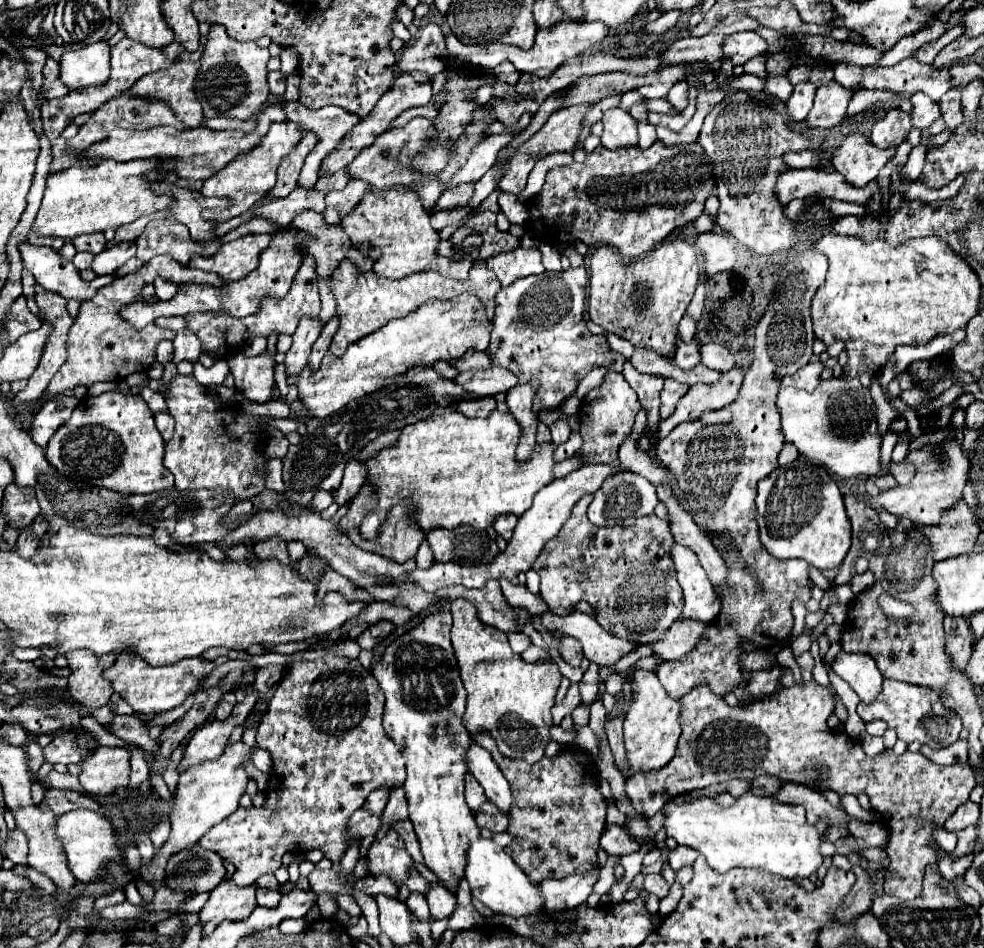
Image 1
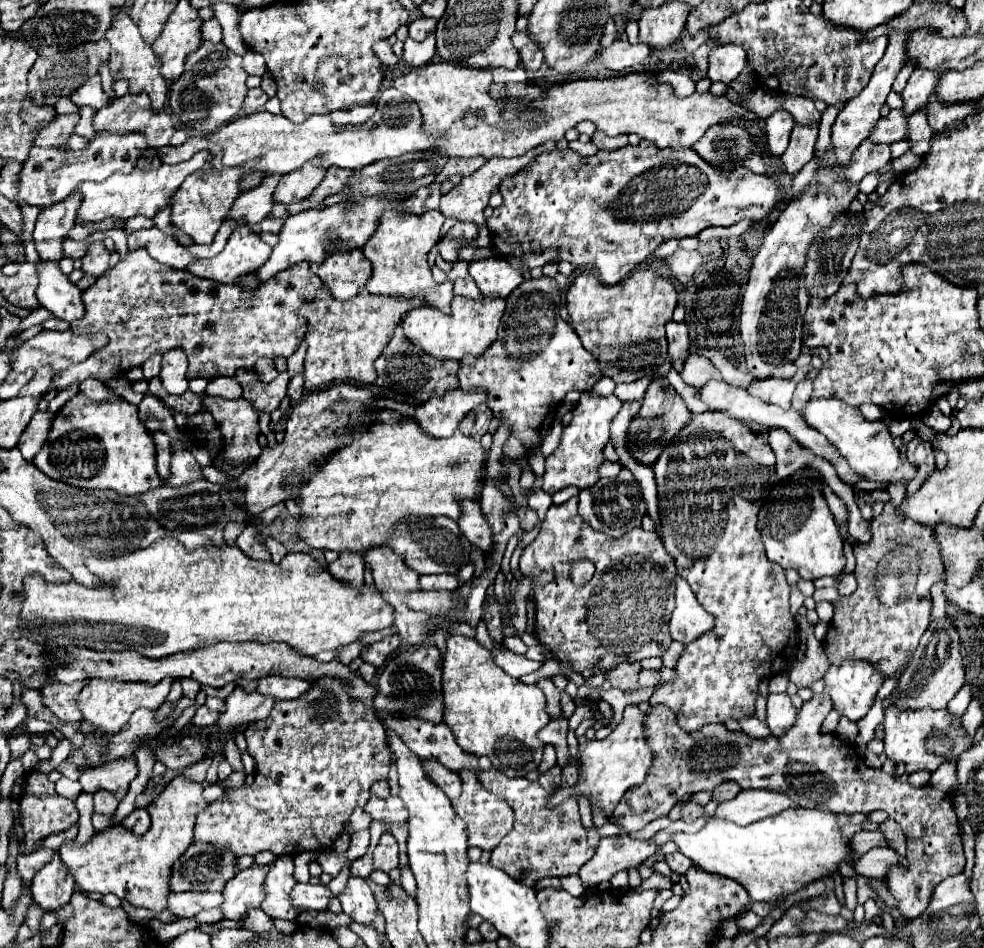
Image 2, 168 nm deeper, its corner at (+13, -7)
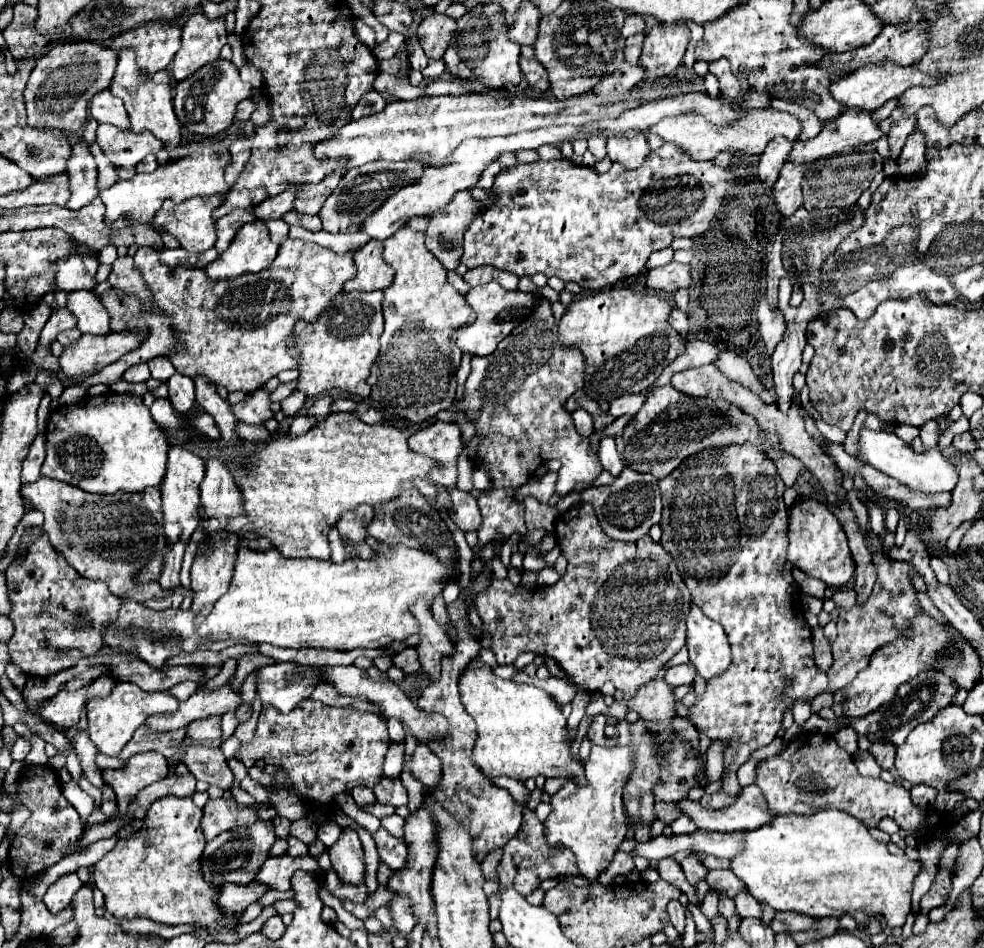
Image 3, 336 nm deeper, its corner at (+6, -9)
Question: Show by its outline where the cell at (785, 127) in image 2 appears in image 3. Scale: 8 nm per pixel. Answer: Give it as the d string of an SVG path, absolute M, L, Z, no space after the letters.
M775 138L775 142L767 144L767 150L761 154L759 160L759 170L757 170L757 178L759 182L765 184L767 190L773 188L773 184L779 178L779 172L787 160L787 154L791 152L793 142L783 142L783 138Z

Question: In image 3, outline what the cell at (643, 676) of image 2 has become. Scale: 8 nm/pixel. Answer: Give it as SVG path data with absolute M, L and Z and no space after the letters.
M685 662L685 664L679 664L679 666L669 668L665 680L667 680L671 686L683 686L683 684L695 682L695 676L697 676L695 666L693 666L691 662Z

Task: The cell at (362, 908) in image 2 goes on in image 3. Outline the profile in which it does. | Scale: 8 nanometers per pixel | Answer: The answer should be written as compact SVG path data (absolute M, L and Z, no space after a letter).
M347 826L341 830L339 840L329 848L331 864L339 878L347 884L363 884L365 882L365 862L363 862L363 846L359 834Z

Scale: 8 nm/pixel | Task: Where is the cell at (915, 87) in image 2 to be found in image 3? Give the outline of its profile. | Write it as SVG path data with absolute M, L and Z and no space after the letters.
M895 108L895 110L891 112L889 120L891 120L891 130L889 130L889 134L887 134L887 138L889 138L889 150L891 150L889 158L895 160L895 158L899 158L901 148L903 148L907 136L915 130L915 116L903 118L903 110Z

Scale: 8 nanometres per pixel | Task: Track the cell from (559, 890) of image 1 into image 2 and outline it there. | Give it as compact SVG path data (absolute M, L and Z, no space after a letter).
M628 834L604 836L596 854L580 868L578 876L584 888L592 888L610 880L618 870L628 870L642 864L654 852L656 844L652 840L634 840Z

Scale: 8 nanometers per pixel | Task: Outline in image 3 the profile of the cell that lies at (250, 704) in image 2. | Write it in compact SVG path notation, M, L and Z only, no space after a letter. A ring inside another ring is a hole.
M277 662L271 666L259 668L257 676L257 692L261 696L263 706L275 706L281 714L291 712L301 700L309 698L319 682L319 668L299 666L295 662ZM293 674L301 674L301 680L289 682L287 678Z

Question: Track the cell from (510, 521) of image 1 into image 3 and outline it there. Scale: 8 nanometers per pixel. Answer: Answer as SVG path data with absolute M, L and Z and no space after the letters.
M451 488L449 490L451 496L451 510L449 510L449 518L463 530L463 532L471 532L479 528L481 522L481 514L479 514L479 506L475 496L471 496L471 492L463 492L459 488Z

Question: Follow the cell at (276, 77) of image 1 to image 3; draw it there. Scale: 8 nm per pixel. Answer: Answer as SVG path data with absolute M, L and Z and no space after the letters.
M243 100L243 102L239 102L239 106L237 106L237 114L235 114L235 120L239 120L239 122L249 120L249 116L253 114L253 110L255 110L255 104L253 104L251 100Z

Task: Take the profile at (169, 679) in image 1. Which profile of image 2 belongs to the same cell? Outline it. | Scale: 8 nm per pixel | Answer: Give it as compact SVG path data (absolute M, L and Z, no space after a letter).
M94 678L88 680L88 684L82 688L78 696L80 710L86 720L94 722L102 732L114 734L118 732L130 718L130 714L136 708L148 708L156 710L168 696L168 690L172 686L172 678L164 678L158 684L148 684L148 682L120 682L120 680L102 680Z

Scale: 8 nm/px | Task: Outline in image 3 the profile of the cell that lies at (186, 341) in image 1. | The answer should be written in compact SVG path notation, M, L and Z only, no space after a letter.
M173 374L173 378L167 382L169 386L169 400L179 414L187 414L195 404L195 386L193 380L183 374Z

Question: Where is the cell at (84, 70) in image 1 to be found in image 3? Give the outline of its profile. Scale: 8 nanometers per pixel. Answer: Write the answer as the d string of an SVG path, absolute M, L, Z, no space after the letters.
M103 90L103 92L97 92L93 98L91 98L91 116L103 124L103 122L109 122L113 126L119 126L119 130L127 132L131 130L129 126L129 116L127 116L127 110L121 102L121 98L115 98L109 90Z

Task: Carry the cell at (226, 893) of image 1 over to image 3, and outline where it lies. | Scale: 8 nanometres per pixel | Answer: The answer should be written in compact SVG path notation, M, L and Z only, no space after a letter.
M283 854L283 856L273 856L263 864L263 868L257 874L257 880L269 884L275 890L289 890L291 878L297 870L315 874L317 880L325 876L325 872L319 868L317 860L311 854L301 858L291 858L289 854Z

